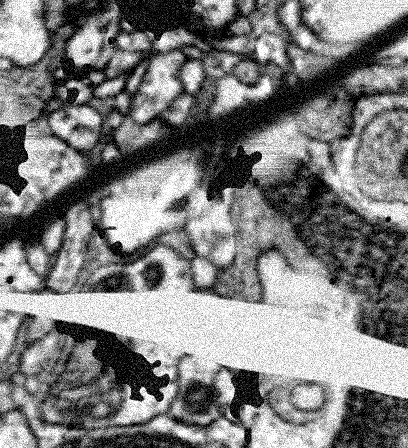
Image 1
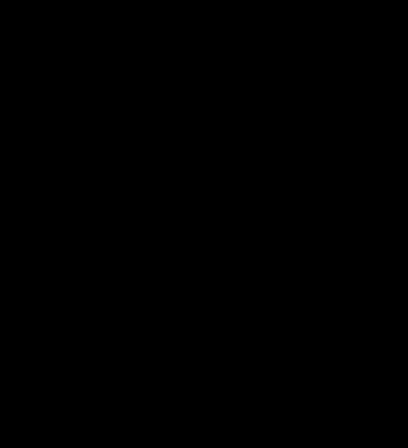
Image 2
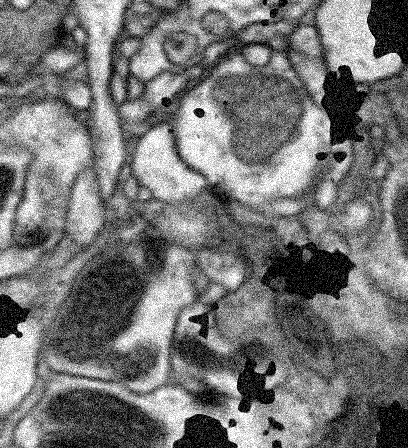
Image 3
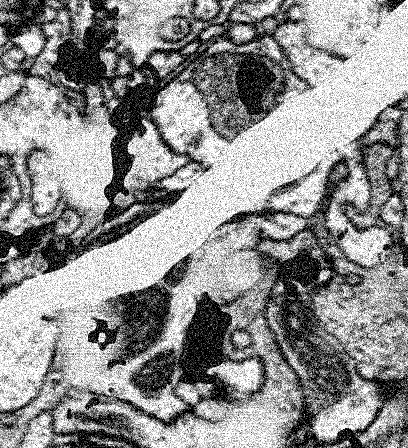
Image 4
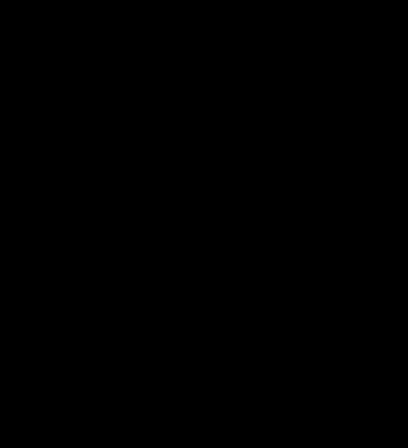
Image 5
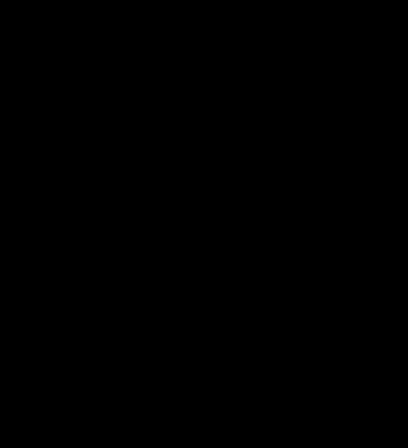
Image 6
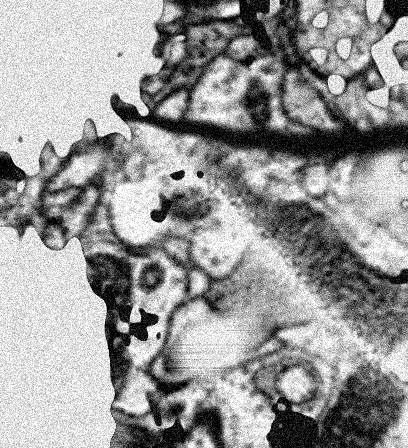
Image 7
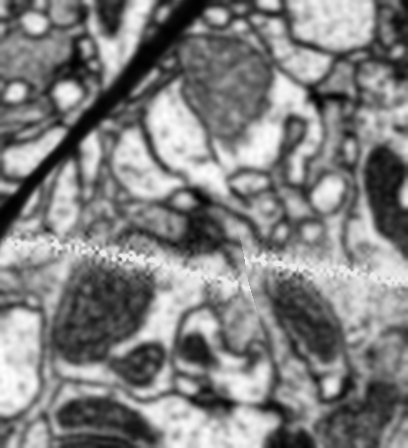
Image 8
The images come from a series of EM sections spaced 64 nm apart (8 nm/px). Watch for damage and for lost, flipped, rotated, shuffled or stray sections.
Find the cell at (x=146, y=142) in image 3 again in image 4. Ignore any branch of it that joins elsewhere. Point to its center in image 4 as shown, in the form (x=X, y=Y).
(x=150, y=159)

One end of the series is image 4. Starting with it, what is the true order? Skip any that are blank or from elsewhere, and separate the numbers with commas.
4, 8, 3, 1, 7

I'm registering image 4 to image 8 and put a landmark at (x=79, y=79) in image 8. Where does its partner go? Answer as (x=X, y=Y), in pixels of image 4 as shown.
(x=46, y=21)

